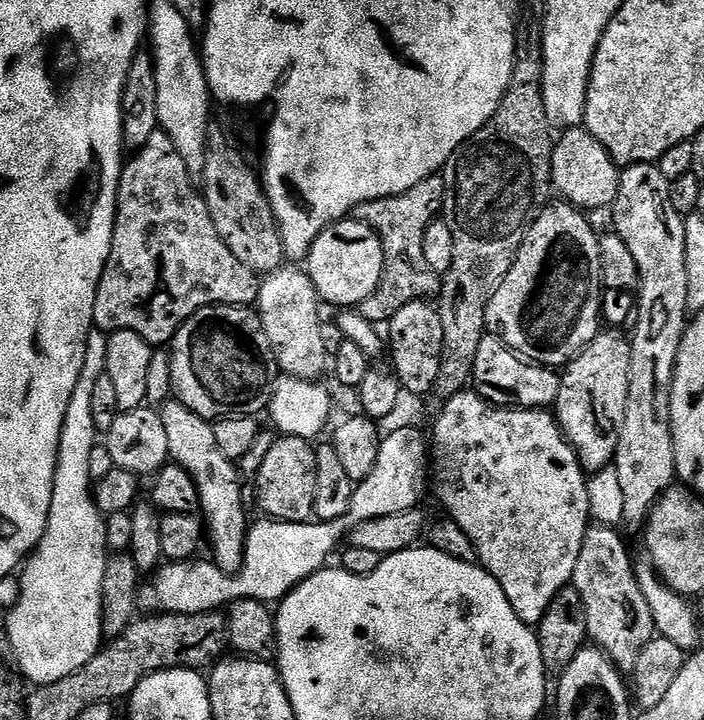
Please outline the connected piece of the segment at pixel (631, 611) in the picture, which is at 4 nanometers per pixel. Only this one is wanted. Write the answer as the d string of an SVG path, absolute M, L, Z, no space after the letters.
M589 527L582 550L578 550L578 564L574 566L571 587L582 598L586 610L588 640L600 648L621 673L628 674L636 664L638 654L642 654L645 646L657 635L657 630L636 582L634 562L618 533L616 528Z

